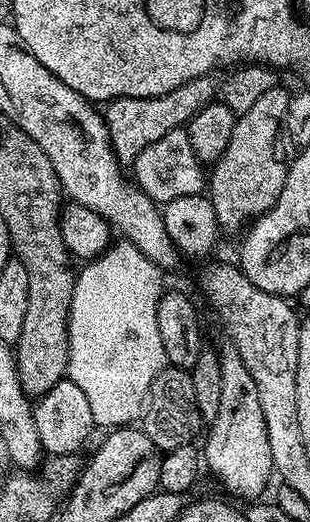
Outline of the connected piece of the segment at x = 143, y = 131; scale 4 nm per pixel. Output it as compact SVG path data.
M209 75L189 80L163 96L149 96L148 98L120 96L116 100L109 101L105 105L104 115L110 135L110 147L113 148L117 160L126 166L133 165L140 150L144 150L144 146L156 142L156 138L164 138L164 134L168 134L172 130L189 124L191 118L205 104L211 103L215 97L214 79L213 75Z

